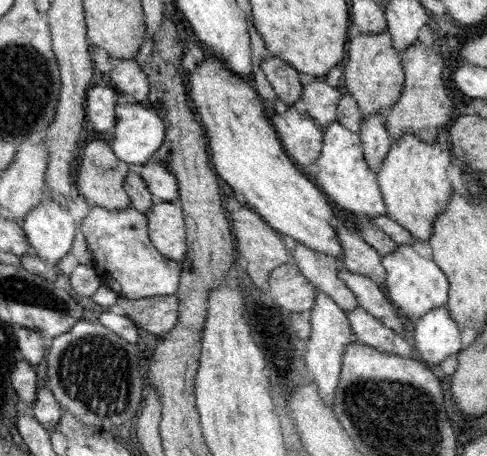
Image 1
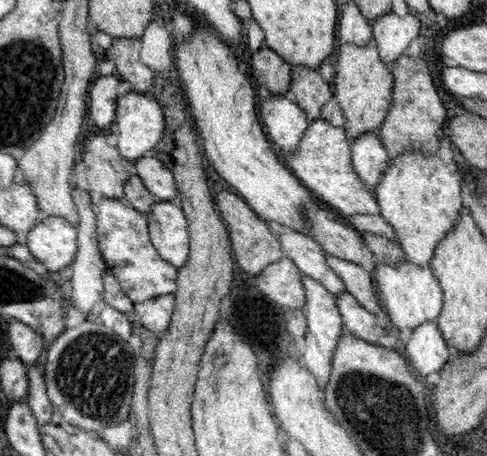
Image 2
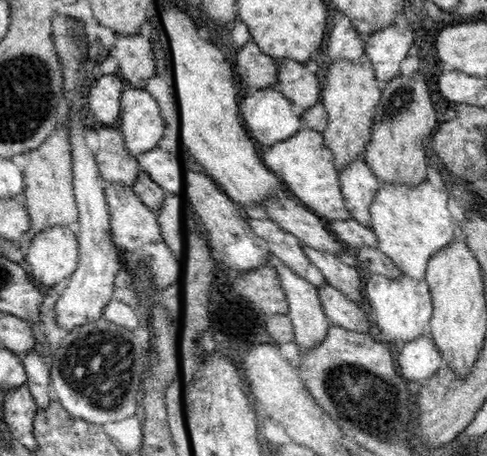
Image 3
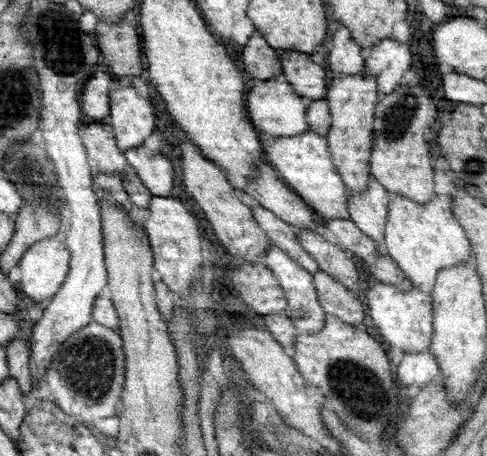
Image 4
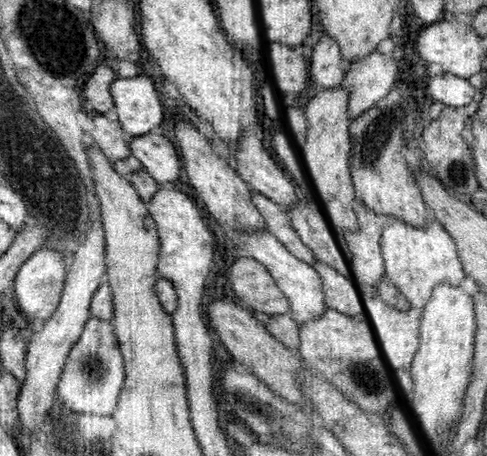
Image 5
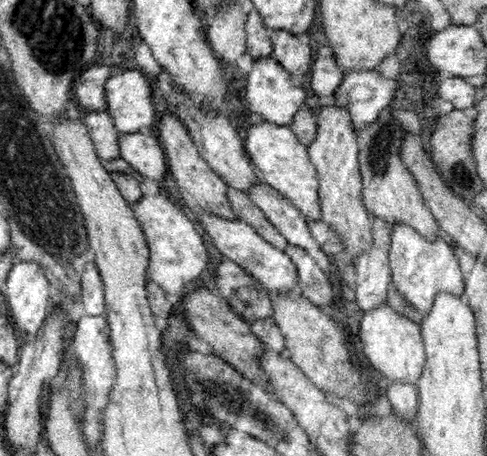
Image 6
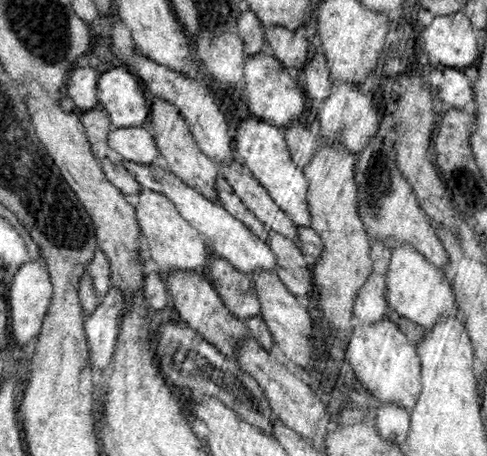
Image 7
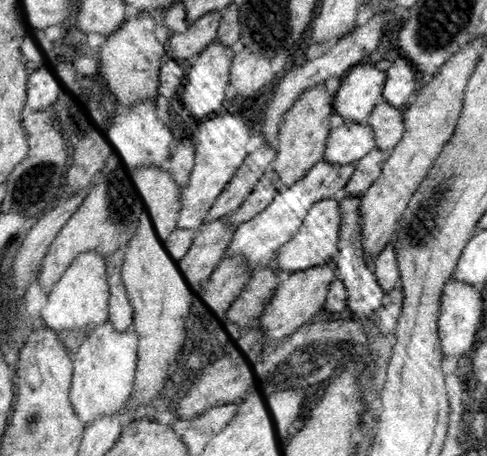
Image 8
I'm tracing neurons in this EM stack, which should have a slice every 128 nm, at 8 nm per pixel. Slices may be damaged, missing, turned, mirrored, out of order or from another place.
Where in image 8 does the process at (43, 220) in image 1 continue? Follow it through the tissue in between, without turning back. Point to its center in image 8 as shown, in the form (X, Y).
(460, 314)

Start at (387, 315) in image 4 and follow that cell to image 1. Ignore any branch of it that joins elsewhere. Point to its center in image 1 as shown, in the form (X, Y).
(417, 285)

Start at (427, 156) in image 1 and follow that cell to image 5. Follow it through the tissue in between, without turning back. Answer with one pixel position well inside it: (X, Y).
(417, 260)

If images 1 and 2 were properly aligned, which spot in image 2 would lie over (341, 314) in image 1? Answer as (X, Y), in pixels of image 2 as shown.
(341, 312)

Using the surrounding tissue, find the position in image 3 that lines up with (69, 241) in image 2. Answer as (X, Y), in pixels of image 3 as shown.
(71, 239)

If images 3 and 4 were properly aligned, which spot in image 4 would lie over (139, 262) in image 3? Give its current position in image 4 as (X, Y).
(126, 264)

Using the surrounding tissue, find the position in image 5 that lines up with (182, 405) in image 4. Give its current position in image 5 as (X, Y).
(186, 402)

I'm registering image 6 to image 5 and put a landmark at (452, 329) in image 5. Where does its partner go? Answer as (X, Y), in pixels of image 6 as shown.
(458, 324)

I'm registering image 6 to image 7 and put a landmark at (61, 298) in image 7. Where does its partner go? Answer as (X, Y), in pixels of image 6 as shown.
(54, 304)

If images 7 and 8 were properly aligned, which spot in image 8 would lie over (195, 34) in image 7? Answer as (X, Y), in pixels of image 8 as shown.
(284, 33)

